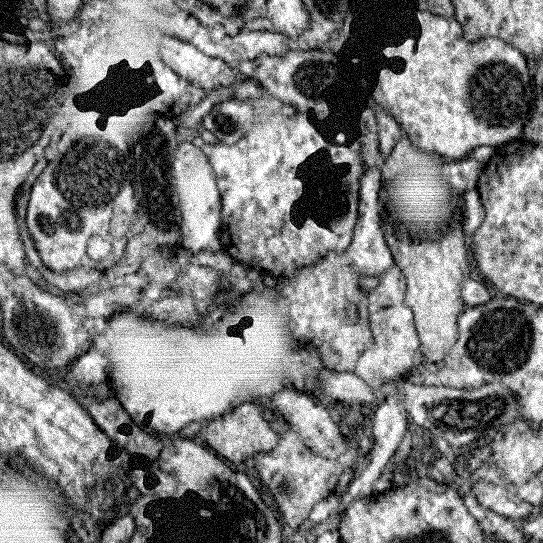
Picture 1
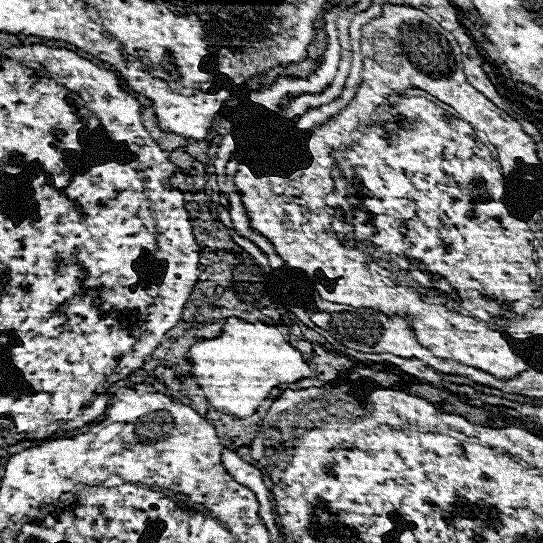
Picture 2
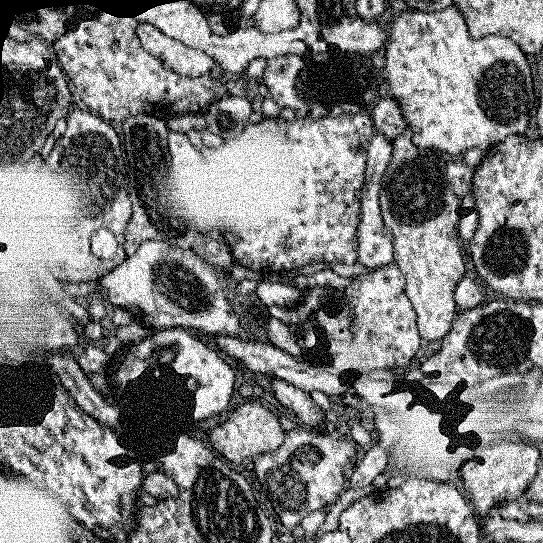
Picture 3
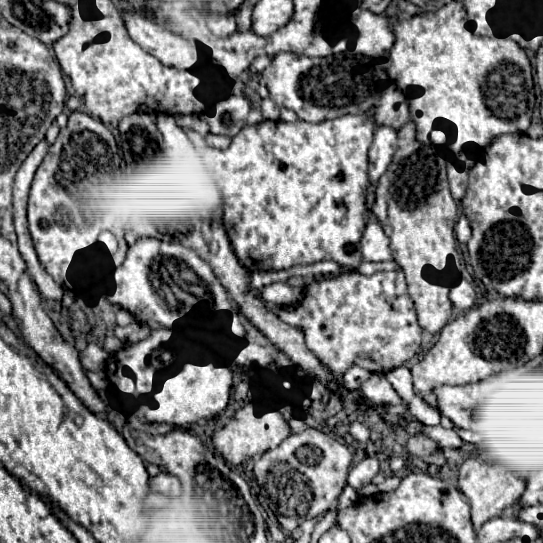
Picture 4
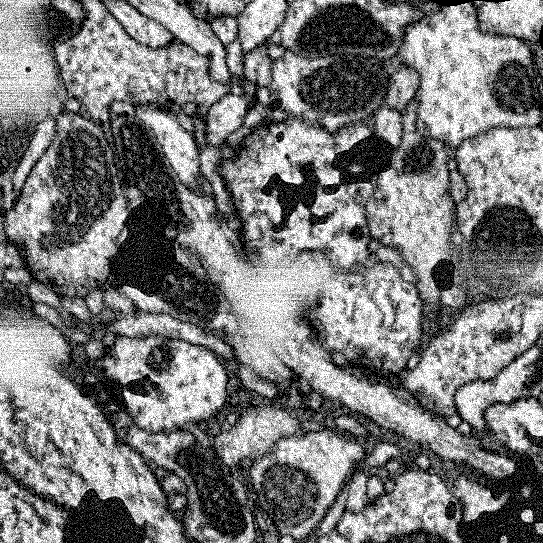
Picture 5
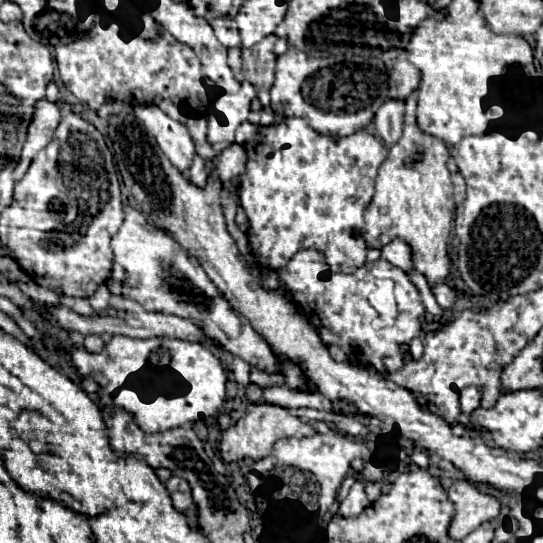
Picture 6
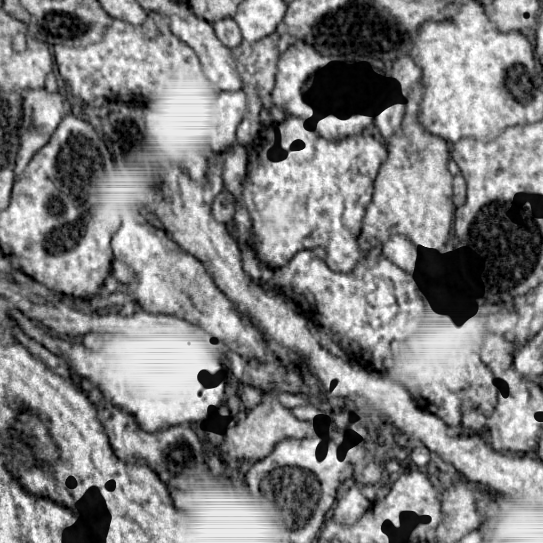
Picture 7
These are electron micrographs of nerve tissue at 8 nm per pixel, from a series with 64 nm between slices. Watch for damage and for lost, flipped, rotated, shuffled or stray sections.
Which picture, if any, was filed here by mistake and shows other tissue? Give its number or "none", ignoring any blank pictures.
2

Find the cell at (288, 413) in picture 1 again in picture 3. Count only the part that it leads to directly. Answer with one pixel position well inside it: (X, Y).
(307, 410)

